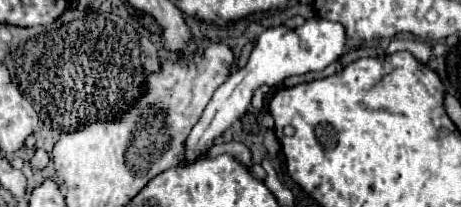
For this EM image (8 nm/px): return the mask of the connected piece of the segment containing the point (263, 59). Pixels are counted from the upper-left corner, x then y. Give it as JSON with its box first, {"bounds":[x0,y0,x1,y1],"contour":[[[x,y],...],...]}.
{"bounds":[186,18,346,160],"contour":[[[308,18],[302,26],[294,30],[286,28],[284,24],[264,30],[258,36],[258,42],[254,44],[248,64],[242,70],[238,70],[238,74],[230,74],[226,82],[214,92],[200,122],[192,128],[186,142],[186,148],[188,148],[186,160],[194,160],[206,154],[208,146],[212,146],[214,140],[220,138],[224,130],[246,112],[254,92],[260,86],[280,86],[288,76],[324,70],[328,64],[340,58],[340,54],[344,52],[344,42],[346,42],[346,34],[342,32],[342,24],[330,22],[324,18]]]}

